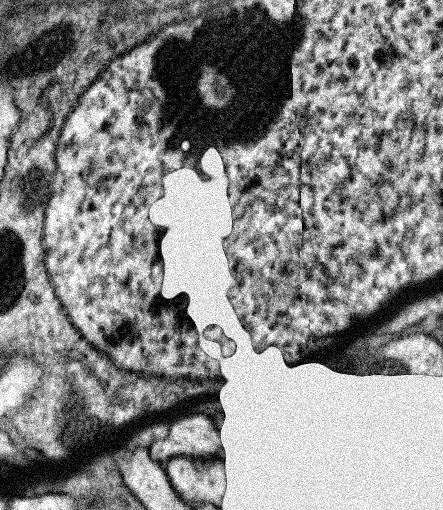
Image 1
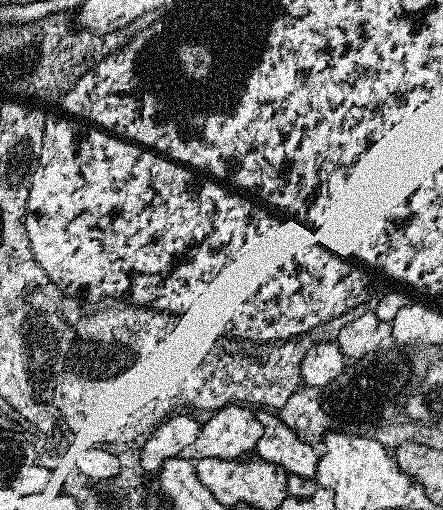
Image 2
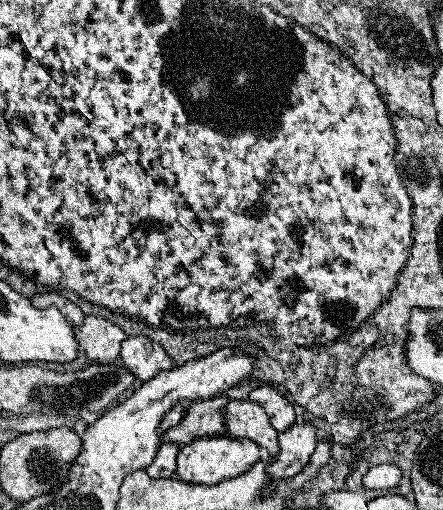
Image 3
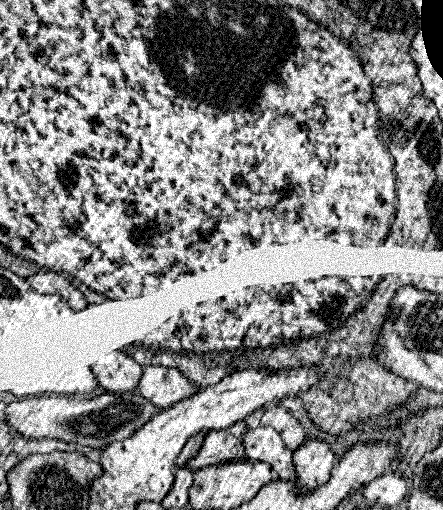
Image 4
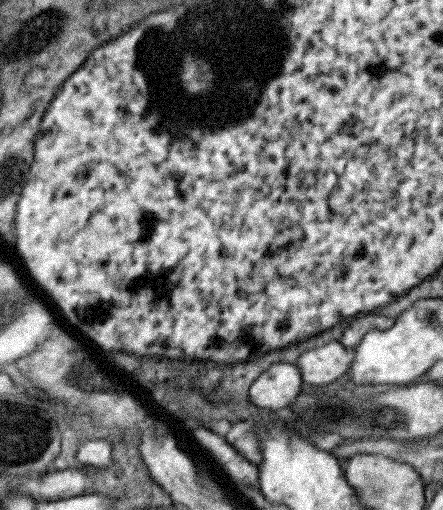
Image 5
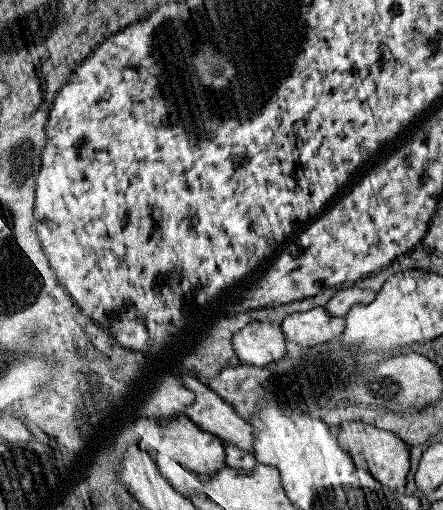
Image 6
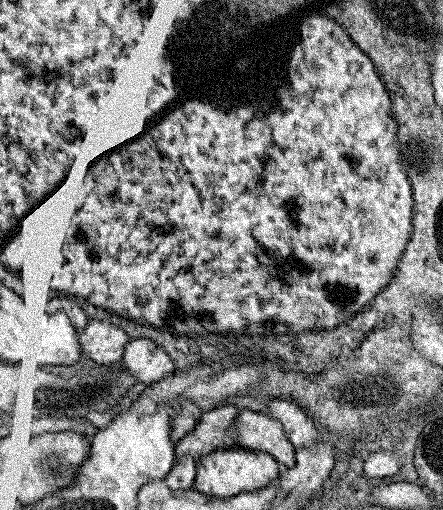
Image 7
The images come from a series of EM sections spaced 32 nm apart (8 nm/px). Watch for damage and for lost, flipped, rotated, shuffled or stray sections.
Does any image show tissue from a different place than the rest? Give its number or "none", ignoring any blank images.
none

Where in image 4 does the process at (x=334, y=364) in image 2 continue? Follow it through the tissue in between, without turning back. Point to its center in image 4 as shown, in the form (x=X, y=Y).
(x=161, y=387)

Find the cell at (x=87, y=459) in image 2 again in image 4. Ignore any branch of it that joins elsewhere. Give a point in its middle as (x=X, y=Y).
(x=385, y=493)

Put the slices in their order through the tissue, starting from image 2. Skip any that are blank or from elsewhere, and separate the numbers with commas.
2, 6, 1, 5, 7, 3, 4

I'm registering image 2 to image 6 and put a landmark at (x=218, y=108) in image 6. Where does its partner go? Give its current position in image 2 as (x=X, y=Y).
(x=203, y=102)

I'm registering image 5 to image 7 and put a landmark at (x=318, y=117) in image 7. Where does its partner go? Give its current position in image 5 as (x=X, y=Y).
(x=119, y=135)

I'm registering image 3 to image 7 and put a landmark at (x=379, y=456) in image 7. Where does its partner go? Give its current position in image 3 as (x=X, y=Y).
(x=375, y=471)

